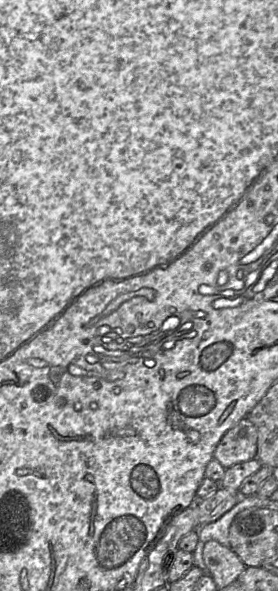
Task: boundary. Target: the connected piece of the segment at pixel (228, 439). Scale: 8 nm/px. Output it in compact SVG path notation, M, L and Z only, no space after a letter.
M246 417L228 430L219 441L213 459L225 469L256 458L257 430Z

